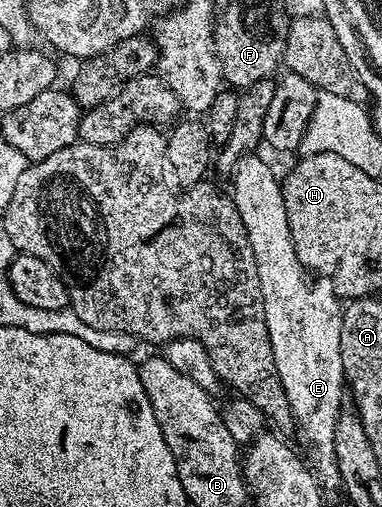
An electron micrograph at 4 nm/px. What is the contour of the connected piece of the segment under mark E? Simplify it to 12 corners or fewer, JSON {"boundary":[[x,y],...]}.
{"boundary":[[252,152],[245,224],[275,375],[320,479],[337,474],[343,306],[297,260],[280,179]]}

